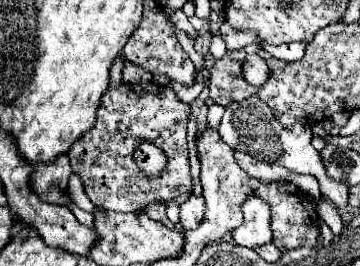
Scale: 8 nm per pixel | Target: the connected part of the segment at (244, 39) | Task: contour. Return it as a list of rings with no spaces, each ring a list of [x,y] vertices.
[[[224,22],[224,24],[220,26],[220,36],[222,36],[222,40],[226,42],[226,48],[228,48],[228,50],[240,50],[240,48],[244,48],[244,46],[248,46],[248,44],[260,46],[260,38],[258,38],[254,32],[250,32],[250,30],[246,30],[246,32],[234,30],[228,22]]]

